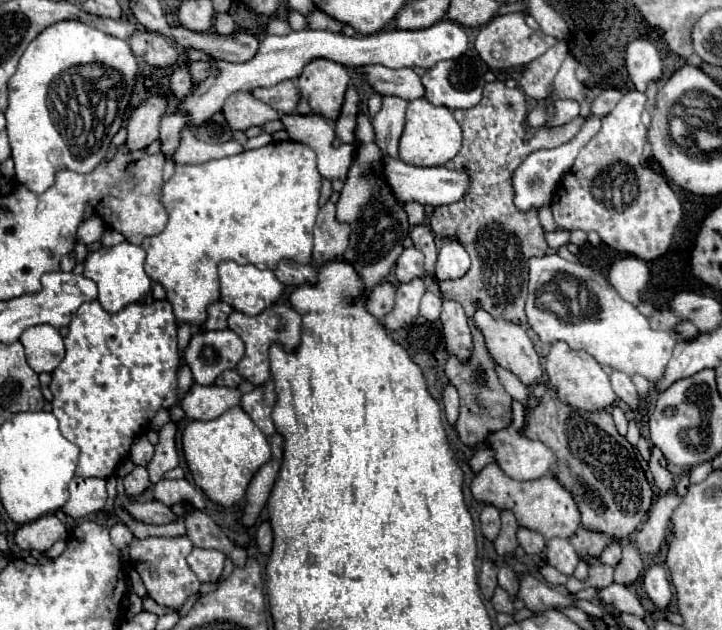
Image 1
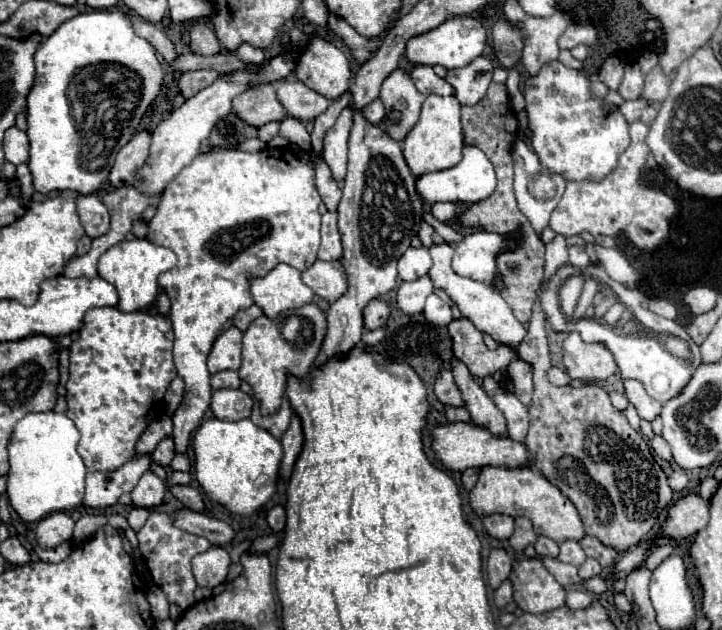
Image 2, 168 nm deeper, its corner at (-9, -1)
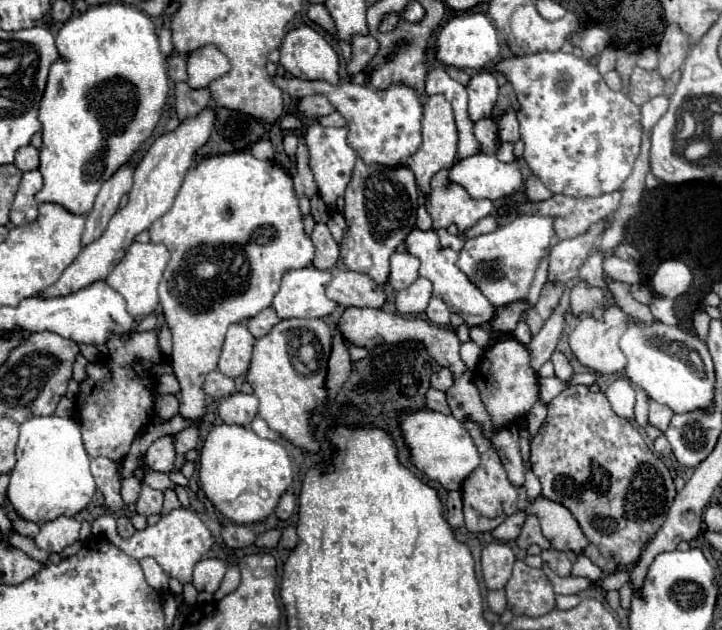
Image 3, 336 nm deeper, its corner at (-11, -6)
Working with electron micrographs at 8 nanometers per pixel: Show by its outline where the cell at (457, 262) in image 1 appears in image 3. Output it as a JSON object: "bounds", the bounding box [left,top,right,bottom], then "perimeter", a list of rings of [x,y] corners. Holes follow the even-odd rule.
{"bounds":[458,215,554,307],"perimeter":[[[518,215],[512,223],[474,239],[468,239],[460,251],[458,267],[478,285],[482,293],[496,305],[504,307],[524,299],[528,293],[538,261],[550,247],[554,237],[552,217],[542,215]]]}

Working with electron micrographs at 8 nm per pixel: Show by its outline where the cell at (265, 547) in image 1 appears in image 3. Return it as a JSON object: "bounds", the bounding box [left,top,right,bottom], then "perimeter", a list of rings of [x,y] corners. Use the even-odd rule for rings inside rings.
{"bounds":[276,493,296,521],"perimeter":[[[284,493],[284,495],[280,497],[278,507],[276,507],[276,517],[278,517],[280,521],[286,521],[286,519],[292,515],[294,507],[296,507],[296,499],[294,499],[294,495],[292,495],[292,493]]]}

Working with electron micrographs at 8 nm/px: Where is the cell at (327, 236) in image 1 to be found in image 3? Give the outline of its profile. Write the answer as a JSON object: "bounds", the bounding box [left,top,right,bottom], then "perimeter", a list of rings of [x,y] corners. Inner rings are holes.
{"bounds":[312,223,338,269],"perimeter":[[[316,223],[312,231],[312,241],[316,245],[316,259],[314,267],[316,269],[332,269],[338,265],[338,243],[334,241],[330,229],[326,223]]]}

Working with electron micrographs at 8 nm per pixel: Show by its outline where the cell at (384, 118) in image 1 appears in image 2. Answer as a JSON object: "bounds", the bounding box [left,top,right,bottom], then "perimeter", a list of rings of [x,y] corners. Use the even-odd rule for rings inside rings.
{"bounds":[380,68,426,140],"perimeter":[[[396,68],[388,78],[382,82],[380,88],[380,100],[384,102],[386,110],[400,110],[402,118],[396,126],[390,126],[388,132],[394,140],[402,140],[408,130],[416,124],[420,116],[420,106],[426,96],[416,90],[410,74],[404,68]]]}

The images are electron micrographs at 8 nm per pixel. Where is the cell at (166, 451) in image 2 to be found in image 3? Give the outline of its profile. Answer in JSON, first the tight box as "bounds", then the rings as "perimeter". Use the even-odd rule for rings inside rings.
{"bounds":[172,427,198,455],"perimeter":[[[186,427],[180,433],[172,435],[174,437],[174,447],[176,447],[176,455],[184,455],[186,451],[196,447],[198,441],[198,429],[196,427]]]}

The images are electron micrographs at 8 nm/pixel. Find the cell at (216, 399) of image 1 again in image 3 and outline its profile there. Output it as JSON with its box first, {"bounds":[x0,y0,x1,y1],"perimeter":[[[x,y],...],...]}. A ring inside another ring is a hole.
{"bounds":[218,393,258,427],"perimeter":[[[232,393],[218,405],[218,415],[228,425],[248,427],[258,413],[258,399],[246,393]]]}

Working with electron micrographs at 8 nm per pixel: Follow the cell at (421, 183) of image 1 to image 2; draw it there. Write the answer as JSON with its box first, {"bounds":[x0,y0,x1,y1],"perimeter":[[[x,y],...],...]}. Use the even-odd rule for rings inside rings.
{"bounds":[416,146,496,204],"perimeter":[[[464,146],[462,150],[462,160],[442,172],[432,172],[432,174],[424,174],[418,178],[416,188],[420,192],[420,196],[434,204],[434,202],[464,202],[464,204],[474,204],[480,202],[484,198],[488,198],[494,188],[496,188],[496,174],[494,174],[494,166],[488,160],[488,156],[478,148],[478,146]]]}

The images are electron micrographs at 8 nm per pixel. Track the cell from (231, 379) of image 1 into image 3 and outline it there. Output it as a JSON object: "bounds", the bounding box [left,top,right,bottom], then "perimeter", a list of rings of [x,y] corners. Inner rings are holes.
{"bounds":[204,371,236,397],"perimeter":[[[212,371],[204,381],[204,391],[210,397],[228,397],[230,393],[234,393],[234,389],[236,389],[234,379],[222,375],[220,371]]]}

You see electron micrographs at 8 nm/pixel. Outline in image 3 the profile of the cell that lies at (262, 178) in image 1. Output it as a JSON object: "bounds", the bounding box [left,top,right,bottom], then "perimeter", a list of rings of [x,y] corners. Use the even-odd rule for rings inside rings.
{"bounds":[150,151,314,419],"perimeter":[[[238,151],[238,153],[226,153],[226,155],[211,155],[205,157],[194,167],[186,173],[186,179],[174,199],[174,205],[172,209],[162,215],[158,221],[154,221],[150,225],[150,239],[152,243],[162,243],[168,247],[172,259],[164,271],[164,277],[158,285],[158,295],[160,295],[160,303],[164,307],[164,319],[172,331],[172,341],[174,341],[174,349],[172,349],[172,369],[174,369],[174,375],[178,377],[180,381],[180,395],[178,395],[178,401],[180,401],[180,415],[184,419],[202,419],[206,415],[206,393],[202,389],[204,385],[204,377],[216,369],[218,365],[218,357],[220,357],[220,349],[222,349],[222,341],[224,341],[224,335],[226,335],[226,329],[228,325],[232,323],[240,323],[240,321],[246,321],[250,317],[254,317],[256,313],[260,313],[262,309],[270,307],[270,301],[276,293],[276,289],[280,287],[280,279],[284,275],[284,271],[288,269],[304,269],[304,267],[310,267],[312,261],[314,261],[314,243],[310,239],[310,235],[304,231],[304,215],[300,211],[300,203],[298,203],[298,195],[294,191],[294,181],[292,177],[276,163],[276,161],[262,161],[262,159],[256,159],[252,157],[252,153],[248,151]]]}

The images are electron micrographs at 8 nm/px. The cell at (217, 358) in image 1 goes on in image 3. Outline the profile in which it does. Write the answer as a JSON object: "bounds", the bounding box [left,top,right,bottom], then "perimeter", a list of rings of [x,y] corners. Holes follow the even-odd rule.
{"bounds":[218,323,254,379],"perimeter":[[[242,323],[230,325],[222,353],[220,353],[218,371],[232,379],[242,377],[250,365],[252,343],[254,343],[254,337],[248,333],[246,325],[242,325]]]}

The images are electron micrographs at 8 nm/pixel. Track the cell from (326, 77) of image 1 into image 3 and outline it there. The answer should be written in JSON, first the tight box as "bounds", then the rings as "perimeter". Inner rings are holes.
{"bounds":[280,25,338,85],"perimeter":[[[300,25],[292,29],[280,47],[282,67],[298,79],[318,79],[338,85],[338,55],[332,45],[312,27]]]}

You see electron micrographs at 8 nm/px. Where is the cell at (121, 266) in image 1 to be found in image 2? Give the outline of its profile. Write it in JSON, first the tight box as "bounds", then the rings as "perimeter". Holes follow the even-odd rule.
{"bounds":[98,238,176,312],"perimeter":[[[134,238],[134,240],[118,242],[116,246],[112,246],[108,252],[100,256],[98,276],[116,286],[118,296],[120,296],[120,302],[118,302],[120,312],[136,312],[136,310],[150,306],[156,300],[158,296],[156,278],[162,272],[170,270],[174,264],[176,264],[176,254],[170,248],[156,246],[144,238],[142,240]]]}

